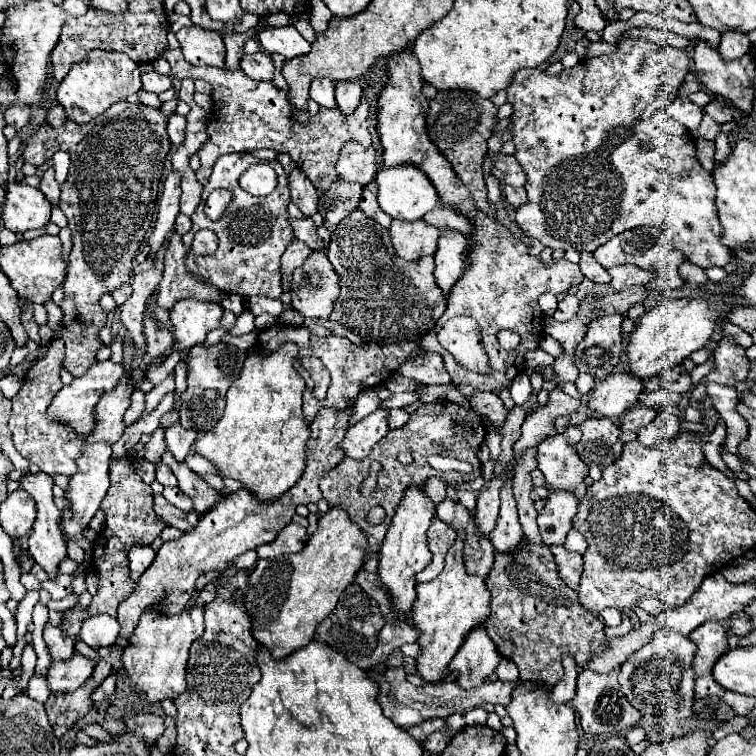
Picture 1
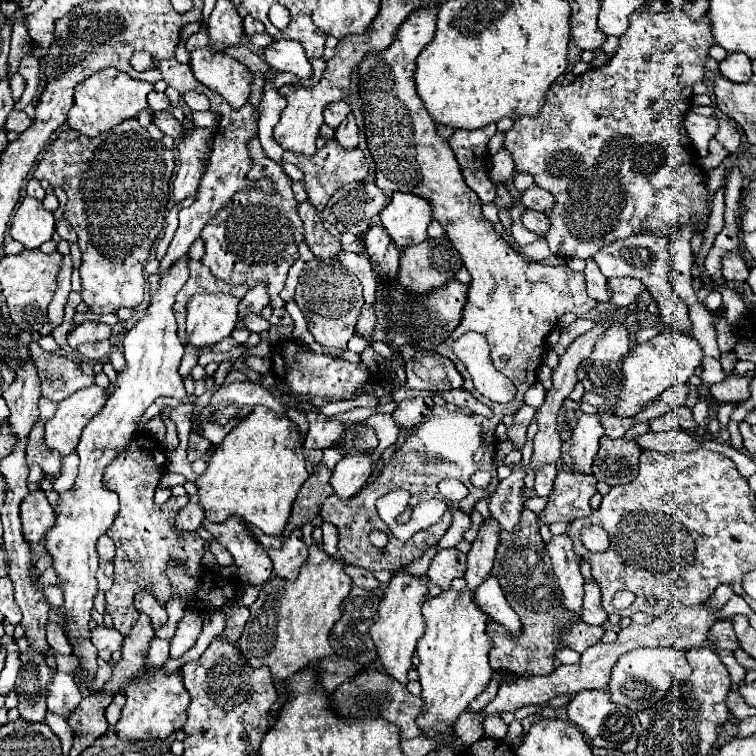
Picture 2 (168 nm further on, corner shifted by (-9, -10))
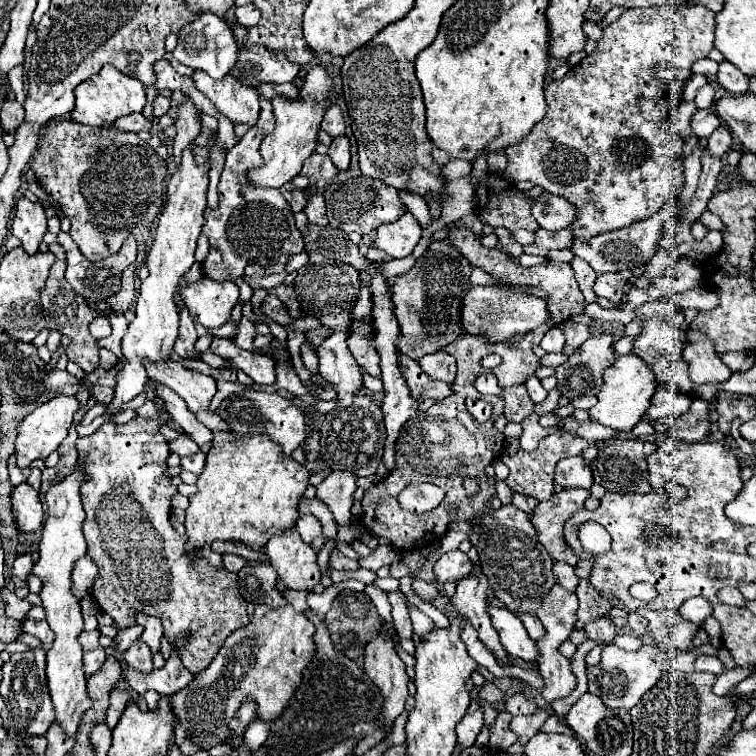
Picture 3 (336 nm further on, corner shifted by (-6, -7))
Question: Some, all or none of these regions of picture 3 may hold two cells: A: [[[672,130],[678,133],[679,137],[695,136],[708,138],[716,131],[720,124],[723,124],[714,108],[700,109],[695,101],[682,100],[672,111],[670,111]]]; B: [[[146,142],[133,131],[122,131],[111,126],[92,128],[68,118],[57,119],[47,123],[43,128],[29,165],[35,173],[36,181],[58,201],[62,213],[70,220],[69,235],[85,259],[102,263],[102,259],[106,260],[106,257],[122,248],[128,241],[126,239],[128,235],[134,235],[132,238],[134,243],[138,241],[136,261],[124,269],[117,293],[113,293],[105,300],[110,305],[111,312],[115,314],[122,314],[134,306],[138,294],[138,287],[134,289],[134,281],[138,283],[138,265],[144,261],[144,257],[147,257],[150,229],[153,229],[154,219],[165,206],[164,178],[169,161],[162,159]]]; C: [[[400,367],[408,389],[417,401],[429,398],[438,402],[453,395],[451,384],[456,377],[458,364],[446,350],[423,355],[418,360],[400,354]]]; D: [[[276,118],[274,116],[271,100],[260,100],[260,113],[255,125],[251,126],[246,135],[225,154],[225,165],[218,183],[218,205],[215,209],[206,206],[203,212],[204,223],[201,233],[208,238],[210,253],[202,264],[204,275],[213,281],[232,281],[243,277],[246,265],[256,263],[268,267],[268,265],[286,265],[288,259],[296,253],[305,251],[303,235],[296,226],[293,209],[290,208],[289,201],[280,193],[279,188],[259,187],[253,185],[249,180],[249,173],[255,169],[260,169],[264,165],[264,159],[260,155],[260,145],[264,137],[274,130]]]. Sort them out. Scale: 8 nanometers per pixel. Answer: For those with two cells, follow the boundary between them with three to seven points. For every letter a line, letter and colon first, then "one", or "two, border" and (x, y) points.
A: two, border (699, 108), (690, 119), (690, 128), (693, 134)
B: one
C: two, border (417, 360), (417, 364), (431, 378), (444, 380), (450, 384)
D: one

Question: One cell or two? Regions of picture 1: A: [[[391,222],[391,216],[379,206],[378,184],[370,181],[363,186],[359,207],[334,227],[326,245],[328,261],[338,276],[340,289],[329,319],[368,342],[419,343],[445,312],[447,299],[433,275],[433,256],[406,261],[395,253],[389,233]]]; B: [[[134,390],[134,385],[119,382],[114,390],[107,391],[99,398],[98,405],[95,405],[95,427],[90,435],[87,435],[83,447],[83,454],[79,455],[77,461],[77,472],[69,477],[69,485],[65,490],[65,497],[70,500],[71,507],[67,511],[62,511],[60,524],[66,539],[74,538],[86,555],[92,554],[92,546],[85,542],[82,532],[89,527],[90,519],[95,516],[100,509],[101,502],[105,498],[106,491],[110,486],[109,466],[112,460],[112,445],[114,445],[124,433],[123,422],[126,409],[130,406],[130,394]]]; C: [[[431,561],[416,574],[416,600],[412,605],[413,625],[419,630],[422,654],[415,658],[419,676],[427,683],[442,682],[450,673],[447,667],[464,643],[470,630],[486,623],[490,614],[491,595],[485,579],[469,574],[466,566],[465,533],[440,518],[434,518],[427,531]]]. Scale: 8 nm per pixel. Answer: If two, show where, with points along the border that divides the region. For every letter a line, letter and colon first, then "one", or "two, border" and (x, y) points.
A: two, border (358, 208), (368, 218), (372, 217), (388, 229)
B: one
C: two, border (457, 531), (453, 543), (445, 553), (441, 571), (436, 577), (417, 583)

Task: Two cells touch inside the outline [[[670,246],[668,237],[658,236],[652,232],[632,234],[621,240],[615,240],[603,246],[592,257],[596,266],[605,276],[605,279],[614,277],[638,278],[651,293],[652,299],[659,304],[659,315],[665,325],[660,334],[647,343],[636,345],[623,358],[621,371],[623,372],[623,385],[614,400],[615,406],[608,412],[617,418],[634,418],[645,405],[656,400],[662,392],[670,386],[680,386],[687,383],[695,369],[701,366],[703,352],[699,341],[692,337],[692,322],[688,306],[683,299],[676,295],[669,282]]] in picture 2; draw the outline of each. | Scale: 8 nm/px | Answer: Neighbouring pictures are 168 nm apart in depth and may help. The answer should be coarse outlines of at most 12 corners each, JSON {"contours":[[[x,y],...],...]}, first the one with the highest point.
{"contours":[[[647,231],[603,246],[605,279],[641,280],[665,330],[692,336],[688,306],[668,279],[668,237]],[[663,329],[623,358],[608,412],[634,418],[701,366],[699,341]]]}

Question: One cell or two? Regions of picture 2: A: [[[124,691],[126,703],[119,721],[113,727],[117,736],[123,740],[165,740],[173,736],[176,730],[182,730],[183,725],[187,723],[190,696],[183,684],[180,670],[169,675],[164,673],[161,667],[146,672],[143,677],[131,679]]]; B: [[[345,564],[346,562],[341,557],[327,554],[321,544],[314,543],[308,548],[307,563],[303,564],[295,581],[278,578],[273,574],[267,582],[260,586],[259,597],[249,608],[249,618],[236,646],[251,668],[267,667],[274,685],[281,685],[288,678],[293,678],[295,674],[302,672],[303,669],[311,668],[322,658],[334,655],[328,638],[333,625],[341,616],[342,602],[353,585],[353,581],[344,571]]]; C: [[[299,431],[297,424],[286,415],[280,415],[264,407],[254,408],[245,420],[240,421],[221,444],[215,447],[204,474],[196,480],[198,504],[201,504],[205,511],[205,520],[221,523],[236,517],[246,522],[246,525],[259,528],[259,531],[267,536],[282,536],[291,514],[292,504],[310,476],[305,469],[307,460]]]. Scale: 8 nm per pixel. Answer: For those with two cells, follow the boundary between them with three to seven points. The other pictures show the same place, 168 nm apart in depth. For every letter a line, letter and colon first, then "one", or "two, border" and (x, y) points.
A: one
B: one
C: one

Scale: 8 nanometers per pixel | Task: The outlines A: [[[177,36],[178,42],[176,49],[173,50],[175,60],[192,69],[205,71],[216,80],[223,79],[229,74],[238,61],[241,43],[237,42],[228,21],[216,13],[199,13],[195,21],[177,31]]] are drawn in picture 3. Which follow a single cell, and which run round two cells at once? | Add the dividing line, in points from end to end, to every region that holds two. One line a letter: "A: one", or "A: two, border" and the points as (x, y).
A: one

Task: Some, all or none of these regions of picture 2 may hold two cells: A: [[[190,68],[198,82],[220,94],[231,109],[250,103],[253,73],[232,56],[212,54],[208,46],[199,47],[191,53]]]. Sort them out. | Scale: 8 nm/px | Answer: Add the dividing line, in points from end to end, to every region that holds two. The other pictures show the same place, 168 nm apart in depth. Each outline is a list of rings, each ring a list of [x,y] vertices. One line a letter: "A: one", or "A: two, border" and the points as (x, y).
A: one

